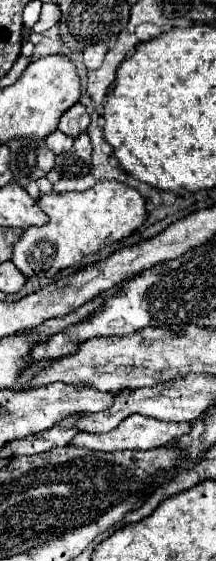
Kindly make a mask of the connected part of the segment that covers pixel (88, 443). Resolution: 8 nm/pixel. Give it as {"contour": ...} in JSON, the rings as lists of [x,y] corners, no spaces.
{"contour":[[[130,415],[108,433],[82,431],[70,441],[70,445],[90,451],[146,451],[174,441],[188,433],[188,429],[190,427],[186,427],[186,423],[162,423],[158,419]]]}

